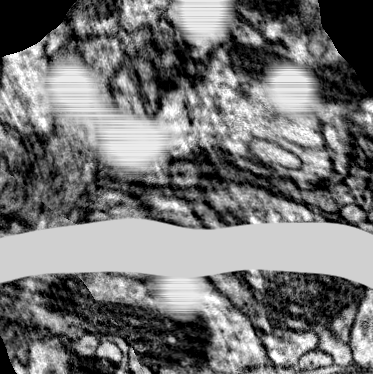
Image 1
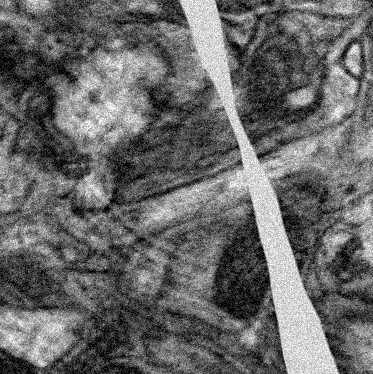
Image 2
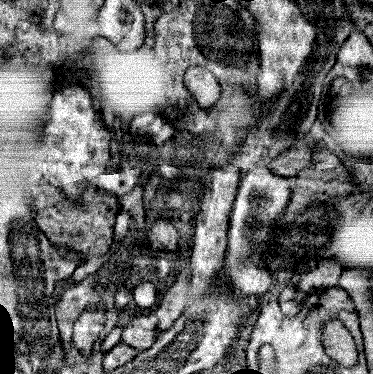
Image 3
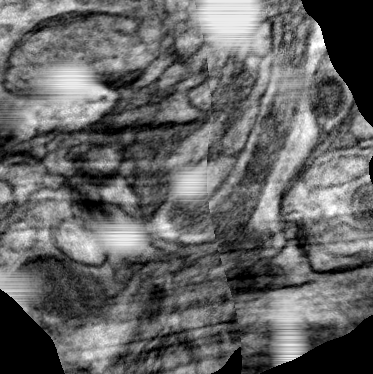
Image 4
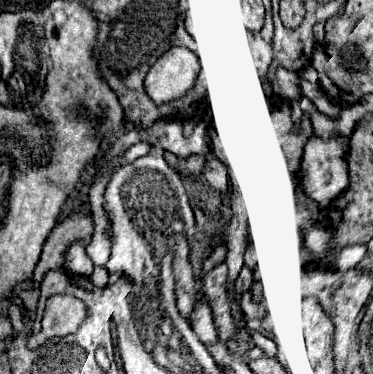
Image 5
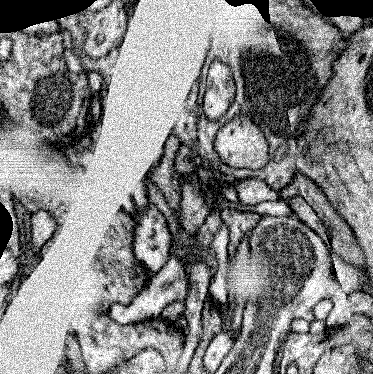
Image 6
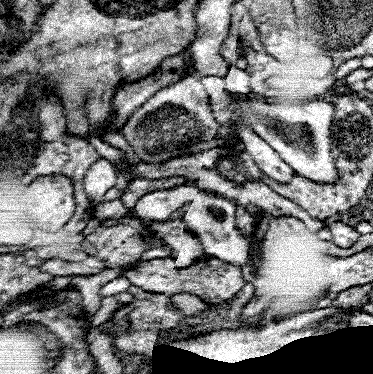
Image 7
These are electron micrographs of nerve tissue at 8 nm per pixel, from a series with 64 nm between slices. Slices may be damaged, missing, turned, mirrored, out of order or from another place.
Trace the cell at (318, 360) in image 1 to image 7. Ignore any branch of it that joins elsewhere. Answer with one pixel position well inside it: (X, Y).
(344, 235)

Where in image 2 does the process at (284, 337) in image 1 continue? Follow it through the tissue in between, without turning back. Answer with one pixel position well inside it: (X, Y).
(340, 88)

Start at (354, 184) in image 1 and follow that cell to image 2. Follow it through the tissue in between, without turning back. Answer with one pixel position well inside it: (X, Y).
(195, 67)

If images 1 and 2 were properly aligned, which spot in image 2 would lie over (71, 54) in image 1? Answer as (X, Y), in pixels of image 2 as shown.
(5, 275)

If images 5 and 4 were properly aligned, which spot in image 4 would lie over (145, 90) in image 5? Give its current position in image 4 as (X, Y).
(106, 260)

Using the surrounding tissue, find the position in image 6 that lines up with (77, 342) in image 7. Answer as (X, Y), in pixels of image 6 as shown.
(51, 141)

